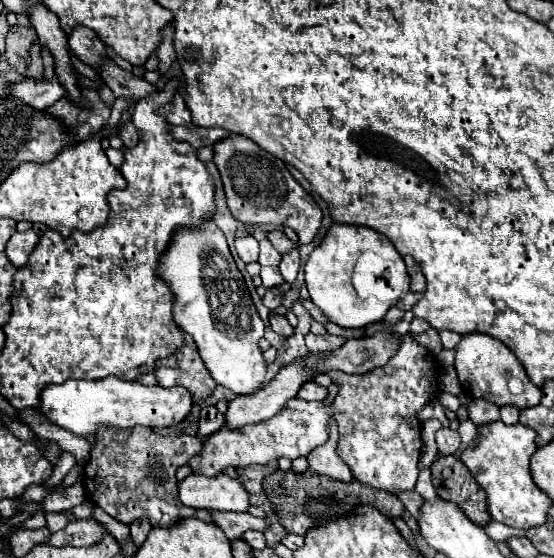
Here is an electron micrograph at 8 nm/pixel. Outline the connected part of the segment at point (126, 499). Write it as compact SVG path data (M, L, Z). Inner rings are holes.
M142 425L122 431L104 427L96 433L96 445L84 467L82 483L90 501L124 525L130 525L136 519L148 519L152 527L172 527L184 517L198 517L210 523L212 515L208 511L184 507L178 499L176 469L186 465L200 449L202 441L190 435L164 437Z

